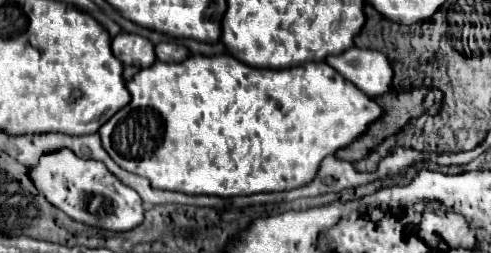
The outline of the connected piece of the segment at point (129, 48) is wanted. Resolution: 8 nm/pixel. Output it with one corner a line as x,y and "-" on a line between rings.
121,31
117,37
113,37
111,51
123,65
147,67
155,63
155,51
151,41
135,33

